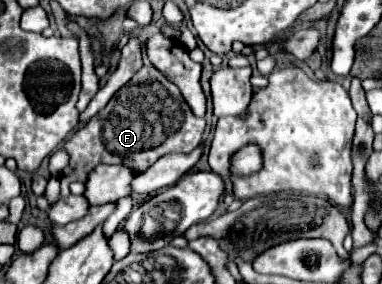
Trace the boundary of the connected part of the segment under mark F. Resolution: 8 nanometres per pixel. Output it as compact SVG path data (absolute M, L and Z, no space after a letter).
M144 64L140 72L112 96L100 114L64 142L70 164L60 174L62 196L70 194L70 182L84 182L86 172L90 172L94 164L120 164L132 172L142 172L150 168L150 160L158 160L164 154L188 154L202 142L204 126L204 118L194 116L180 90L152 64Z

